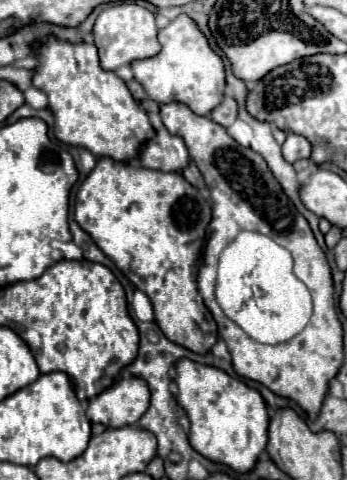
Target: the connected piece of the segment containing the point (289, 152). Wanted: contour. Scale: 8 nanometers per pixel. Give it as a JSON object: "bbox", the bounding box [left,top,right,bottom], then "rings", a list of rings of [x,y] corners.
{"bbox":[283,133,311,163],"rings":[[[289,133],[287,141],[283,143],[283,157],[285,157],[285,161],[293,163],[293,161],[309,157],[309,155],[311,155],[309,139],[303,137],[303,135],[297,135],[297,133]]]}

